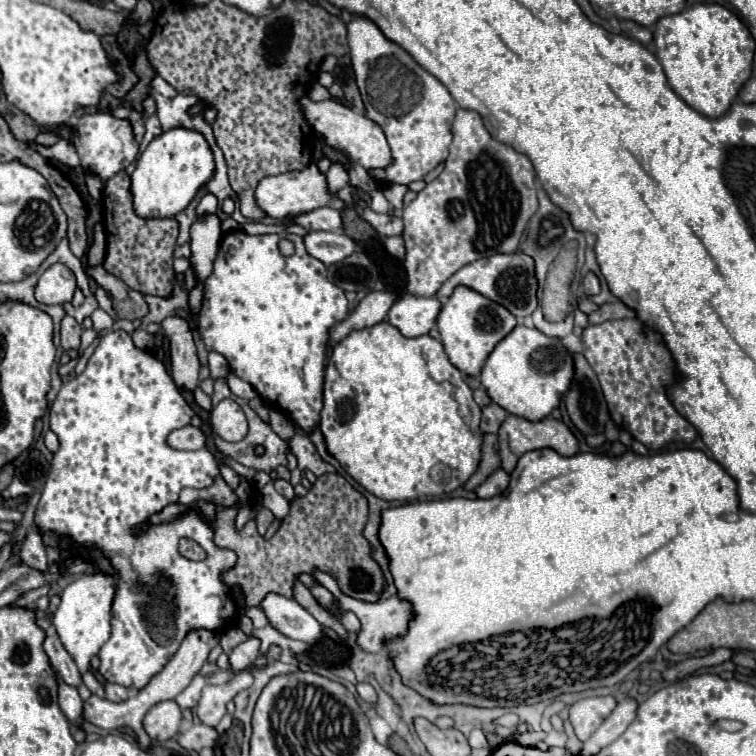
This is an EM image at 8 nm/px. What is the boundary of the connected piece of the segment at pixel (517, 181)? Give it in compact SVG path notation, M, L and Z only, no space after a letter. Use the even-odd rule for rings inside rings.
M459 108L443 172L403 208L407 290L417 296L435 296L441 284L465 264L493 254L515 252L535 212L535 172L529 158L493 140L477 112Z

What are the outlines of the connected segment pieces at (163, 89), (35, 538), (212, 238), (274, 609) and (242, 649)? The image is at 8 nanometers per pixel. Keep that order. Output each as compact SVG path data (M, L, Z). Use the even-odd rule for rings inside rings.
M155 76L149 86L151 86L153 92L159 92L159 94L163 94L163 96L177 96L177 92L175 92L173 88L169 88L169 84L167 84L165 80L161 80L159 76Z
M29 532L21 544L21 562L45 572L49 568L47 564L47 556L45 556L45 546L41 542L41 534L39 532Z
M205 216L191 226L191 258L197 278L203 282L211 270L221 242L221 222L217 216Z
M265 596L261 608L269 624L289 638L305 644L317 644L325 636L323 626L295 600L285 596Z
M251 636L247 642L243 642L237 648L233 648L231 654L229 654L231 672L239 674L239 672L251 668L255 658L257 658L257 650L259 650L259 640L255 636Z

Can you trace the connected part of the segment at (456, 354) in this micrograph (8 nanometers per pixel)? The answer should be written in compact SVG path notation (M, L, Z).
M465 286L455 288L453 296L447 300L437 318L437 328L441 332L441 342L449 362L467 376L479 376L487 356L515 326L517 318L507 308Z

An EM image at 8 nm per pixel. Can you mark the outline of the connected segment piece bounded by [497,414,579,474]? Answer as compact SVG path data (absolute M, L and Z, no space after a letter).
M509 414L505 418L505 422L501 424L497 435L499 444L498 452L499 456L501 456L501 462L503 462L503 470L509 472L509 474L515 470L517 460L525 452L541 450L541 448L553 448L561 456L573 456L579 450L577 440L571 434L571 430L561 420L555 420L555 418L545 418L545 420L539 420L539 422L531 422L531 420L525 420L521 416L511 416Z

